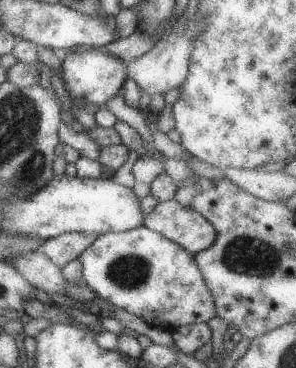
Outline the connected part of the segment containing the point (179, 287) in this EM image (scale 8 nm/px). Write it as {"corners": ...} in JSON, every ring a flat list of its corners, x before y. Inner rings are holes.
{"corners":[[144,225,126,232,99,235,93,244,79,256,79,261,83,265,84,282,94,291,94,295,104,298,112,306,135,314,153,326,173,331,181,326,195,323,208,324,209,320,216,317,213,296,194,255]]}

